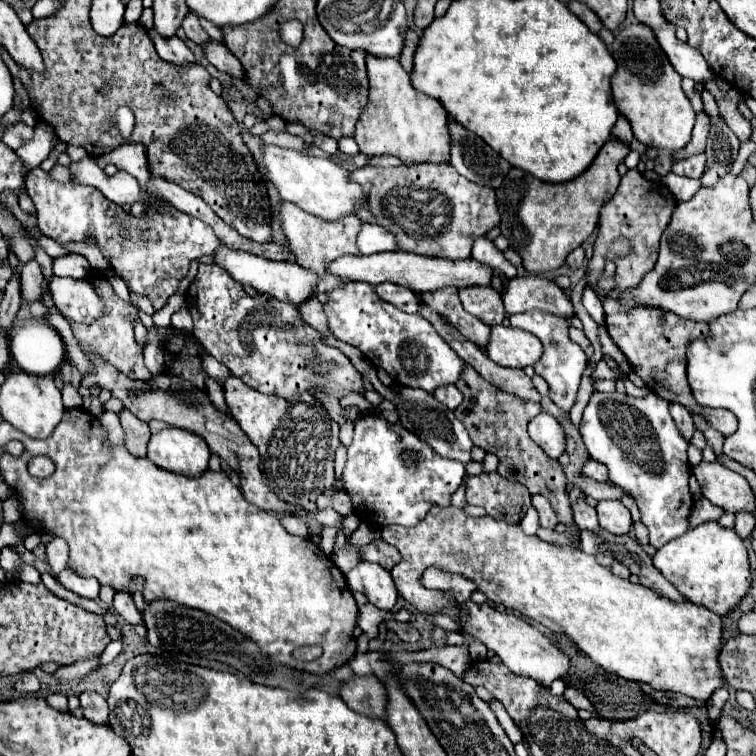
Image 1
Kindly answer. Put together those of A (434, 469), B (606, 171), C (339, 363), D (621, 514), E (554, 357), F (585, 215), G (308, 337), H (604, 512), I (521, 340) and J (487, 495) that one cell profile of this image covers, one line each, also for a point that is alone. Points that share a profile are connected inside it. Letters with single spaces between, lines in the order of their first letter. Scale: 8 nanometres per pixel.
A
B F
C G
D H
E
I
J

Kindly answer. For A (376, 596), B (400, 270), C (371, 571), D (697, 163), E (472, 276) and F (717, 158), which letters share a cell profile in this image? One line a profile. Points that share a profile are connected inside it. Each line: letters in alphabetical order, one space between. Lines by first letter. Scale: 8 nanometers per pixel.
A C
B E
D
F

